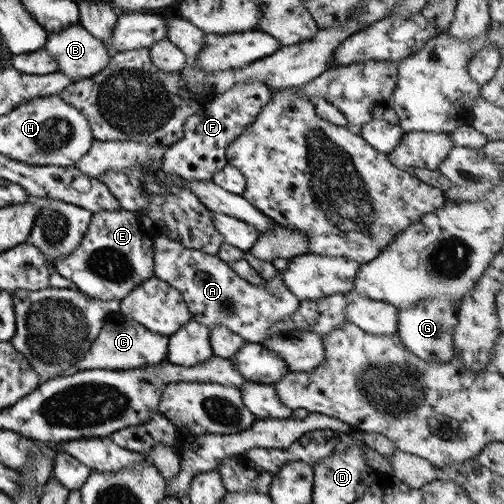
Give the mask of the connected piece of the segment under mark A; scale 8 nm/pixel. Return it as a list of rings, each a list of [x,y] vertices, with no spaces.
[[[154,233],[152,250],[154,276],[178,290],[187,305],[190,319],[209,330],[223,325],[245,342],[259,345],[273,334],[270,328],[274,322],[290,317],[298,307],[298,298],[291,294],[279,275],[265,280],[262,285],[253,286],[236,276],[216,255],[187,249],[163,234]]]

